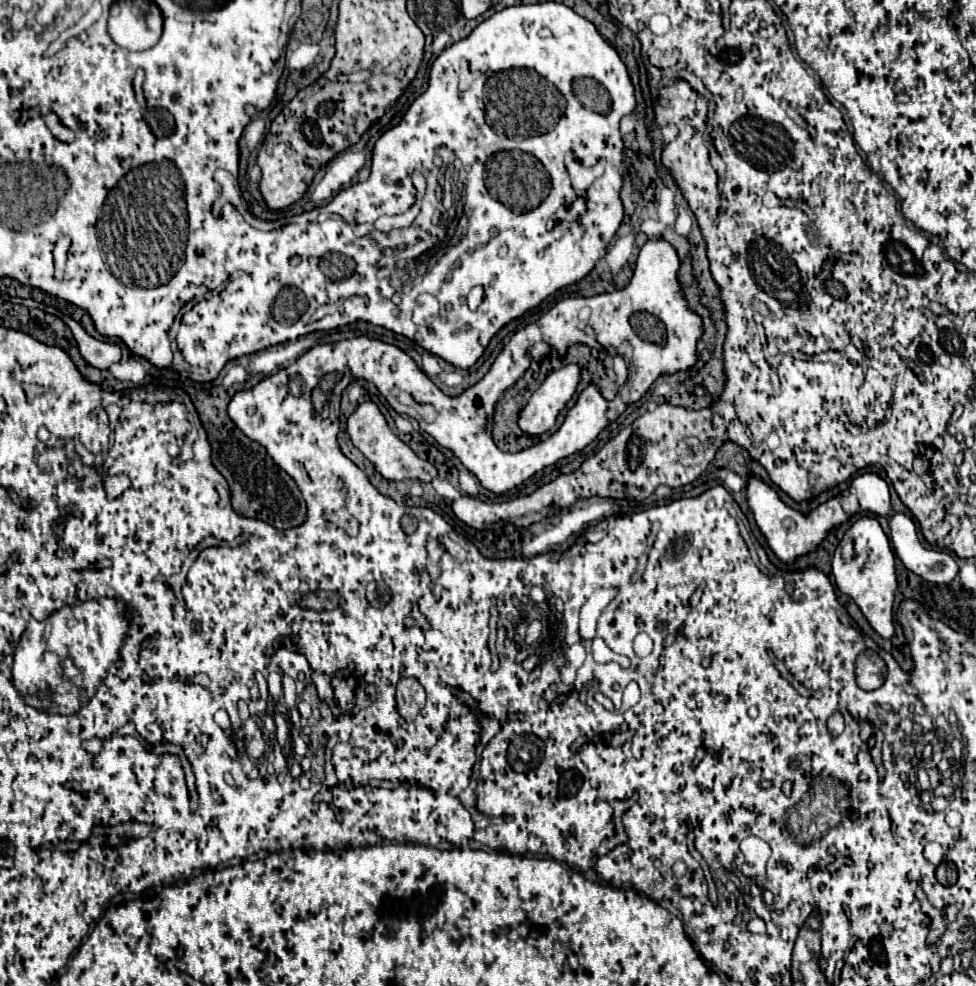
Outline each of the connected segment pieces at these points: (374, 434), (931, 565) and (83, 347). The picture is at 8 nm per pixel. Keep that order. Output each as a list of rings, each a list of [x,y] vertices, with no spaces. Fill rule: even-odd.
[[[363,402],[359,404],[359,408],[349,416],[347,420],[347,434],[353,442],[355,448],[359,448],[365,458],[369,458],[375,466],[375,470],[387,478],[387,480],[421,480],[421,482],[431,482],[431,476],[437,474],[435,466],[421,460],[403,440],[399,440],[393,430],[389,428],[385,416],[381,413],[381,410],[377,408],[377,404],[373,402]]]
[[[893,514],[889,518],[889,526],[895,554],[911,572],[933,584],[949,584],[957,576],[957,562],[947,552],[927,550],[919,542],[911,518],[907,518],[905,514]]]
[[[63,316],[63,321],[66,325],[70,326],[71,332],[73,332],[73,338],[79,346],[79,352],[83,356],[83,360],[97,368],[97,370],[109,370],[109,366],[113,362],[119,362],[121,358],[121,350],[117,344],[111,344],[111,342],[99,342],[95,340],[93,336],[89,336],[79,322],[75,321],[70,316]]]

